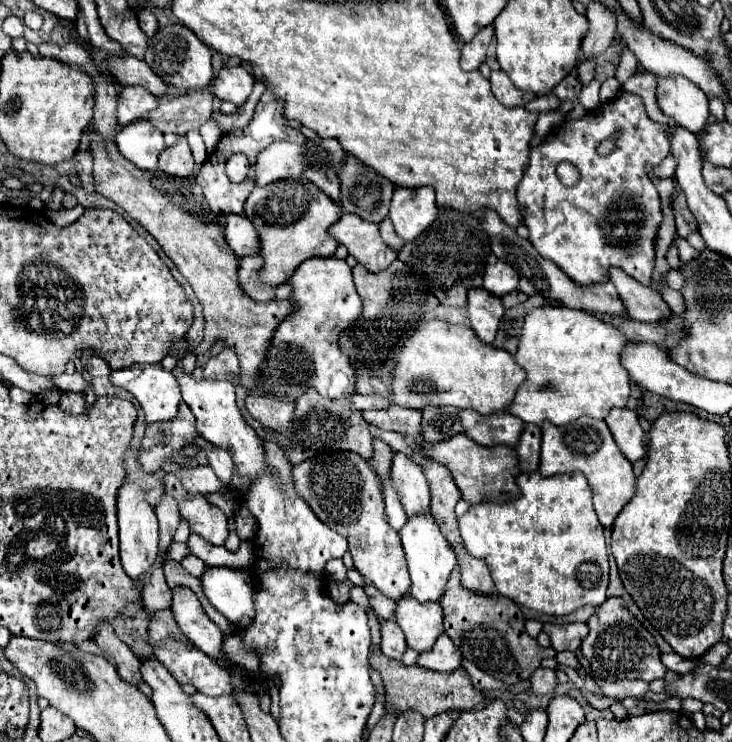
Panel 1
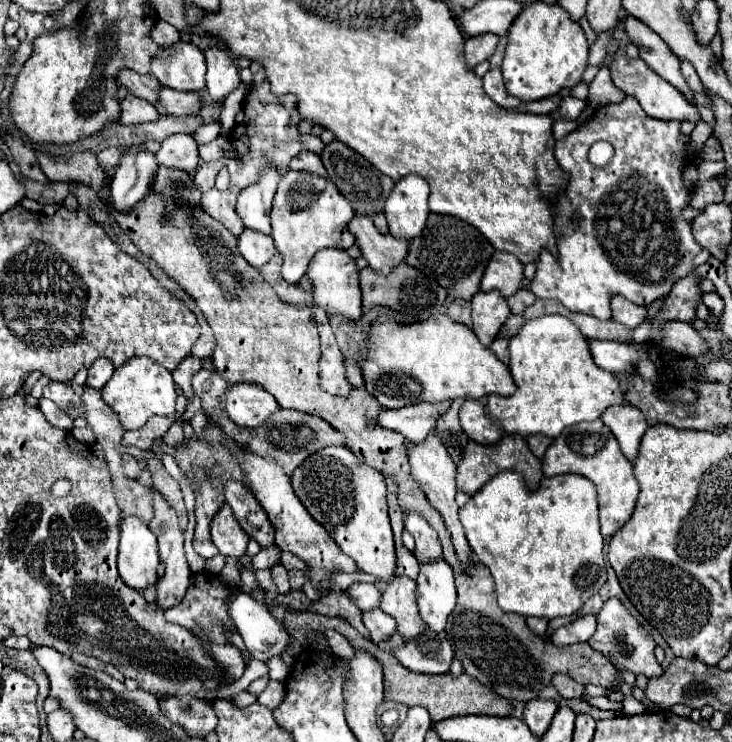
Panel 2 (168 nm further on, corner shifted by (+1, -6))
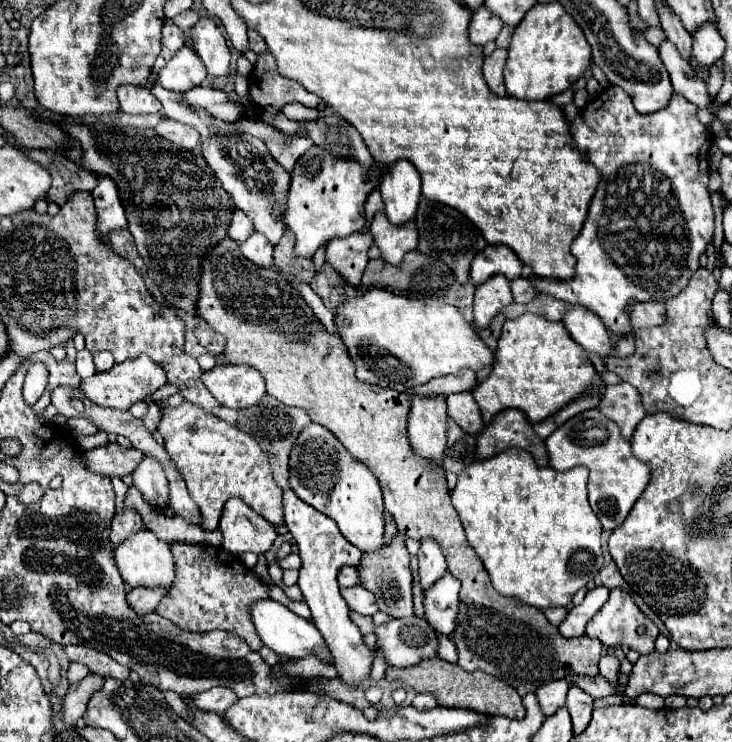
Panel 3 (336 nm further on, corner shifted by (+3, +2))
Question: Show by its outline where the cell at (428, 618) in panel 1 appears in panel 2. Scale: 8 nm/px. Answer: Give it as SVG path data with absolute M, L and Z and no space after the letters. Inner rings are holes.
M394 577L390 583L380 585L380 589L382 589L380 609L396 619L398 633L406 641L420 635L426 629L426 623L422 623L422 617L418 615L416 581L408 577Z

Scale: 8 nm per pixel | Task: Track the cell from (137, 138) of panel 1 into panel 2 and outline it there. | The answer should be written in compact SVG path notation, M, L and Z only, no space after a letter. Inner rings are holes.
M138 145L128 147L122 163L118 165L112 181L110 181L110 193L108 203L114 211L126 213L142 201L150 189L150 183L156 175L158 161L154 153L148 153L140 149Z

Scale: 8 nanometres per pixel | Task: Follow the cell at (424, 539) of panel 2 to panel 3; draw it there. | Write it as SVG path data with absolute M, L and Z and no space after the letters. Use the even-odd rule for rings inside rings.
M422 539L420 551L418 551L418 561L420 561L422 589L428 589L448 569L444 553L442 553L440 545L434 539Z

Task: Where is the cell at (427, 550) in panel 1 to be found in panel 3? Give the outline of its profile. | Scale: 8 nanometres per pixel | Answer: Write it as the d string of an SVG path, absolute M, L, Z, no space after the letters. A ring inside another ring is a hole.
M450 571L440 577L430 589L424 591L424 615L426 621L444 635L454 631L456 611L458 611L458 591L460 581L450 575Z

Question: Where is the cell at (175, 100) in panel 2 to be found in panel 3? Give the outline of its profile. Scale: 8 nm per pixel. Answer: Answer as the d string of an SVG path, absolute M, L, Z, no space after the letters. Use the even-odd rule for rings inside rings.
M198 85L192 91L184 93L184 101L194 107L194 109L204 109L206 113L210 113L216 119L222 121L236 121L240 117L244 117L238 109L236 103L228 101L226 93L214 87L206 87L206 85Z

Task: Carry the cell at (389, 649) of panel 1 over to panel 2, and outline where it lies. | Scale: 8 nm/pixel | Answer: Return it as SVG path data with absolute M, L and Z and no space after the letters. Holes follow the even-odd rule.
M364 611L362 621L364 621L366 629L370 631L374 643L380 643L380 641L384 641L384 637L396 633L394 619L390 615L386 615L384 611Z

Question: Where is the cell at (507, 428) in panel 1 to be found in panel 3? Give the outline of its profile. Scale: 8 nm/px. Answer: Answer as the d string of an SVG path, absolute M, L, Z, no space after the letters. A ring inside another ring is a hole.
M472 391L454 393L446 399L448 403L448 415L468 433L478 435L484 431L484 421L478 409L478 403L472 397Z

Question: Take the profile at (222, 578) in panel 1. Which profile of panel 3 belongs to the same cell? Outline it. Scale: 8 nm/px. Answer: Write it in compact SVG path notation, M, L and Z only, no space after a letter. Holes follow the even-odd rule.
M258 599L258 601L254 601L250 605L250 617L252 617L254 629L256 629L258 637L262 639L264 647L272 649L276 655L286 655L290 659L302 659L302 657L314 653L320 659L332 663L330 651L328 651L328 647L326 647L320 631L314 627L314 623L298 617L286 605L274 601L274 599Z

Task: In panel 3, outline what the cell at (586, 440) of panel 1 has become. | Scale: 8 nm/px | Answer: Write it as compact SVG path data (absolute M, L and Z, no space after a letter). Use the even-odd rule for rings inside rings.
M588 409L588 411L582 411L580 415L574 415L562 427L558 427L544 443L548 449L552 469L568 471L568 469L572 469L572 465L586 465L590 469L590 507L596 513L596 517L600 519L602 529L612 531L618 525L622 525L624 519L628 517L630 509L634 507L634 503L640 499L640 495L644 493L644 489L650 483L650 471L648 471L646 463L640 463L632 455L630 443L620 435L620 429L616 427L616 423L612 423L608 417L600 415L598 409Z

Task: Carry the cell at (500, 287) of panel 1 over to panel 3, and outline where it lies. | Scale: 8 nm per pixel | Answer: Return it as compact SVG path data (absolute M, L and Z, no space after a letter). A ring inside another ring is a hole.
M488 245L472 261L470 279L474 285L480 285L480 283L488 281L492 275L504 273L508 277L508 281L514 281L520 277L520 269L522 269L522 261L518 259L518 255L510 247Z

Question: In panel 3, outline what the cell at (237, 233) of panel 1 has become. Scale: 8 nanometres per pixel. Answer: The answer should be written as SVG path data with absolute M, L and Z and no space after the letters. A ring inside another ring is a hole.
M254 231L244 243L240 243L242 255L260 267L272 265L272 249L272 243L258 231Z

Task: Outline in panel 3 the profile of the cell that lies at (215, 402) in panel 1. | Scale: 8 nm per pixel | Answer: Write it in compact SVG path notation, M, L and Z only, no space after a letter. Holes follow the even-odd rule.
M292 489L282 491L282 509L284 509L284 525L288 527L288 531L292 533L300 549L302 567L300 567L298 587L304 593L304 599L312 611L312 623L318 627L318 631L322 633L324 641L330 647L338 677L344 679L348 687L356 689L360 683L370 679L372 663L374 663L374 649L370 649L364 643L364 635L350 621L348 617L350 609L340 595L336 577L338 577L340 567L358 565L362 559L362 551L342 537L342 533L338 531L338 525L330 517L322 515L320 511L304 503Z

